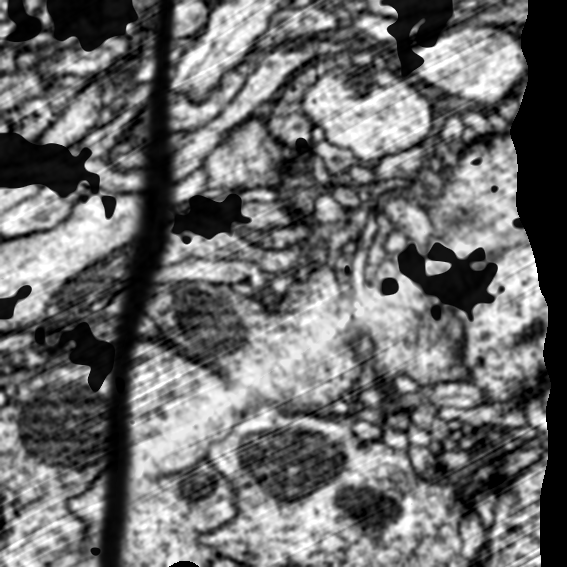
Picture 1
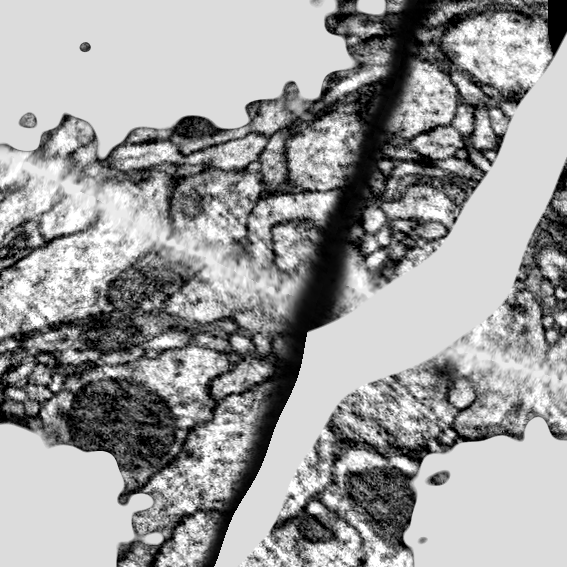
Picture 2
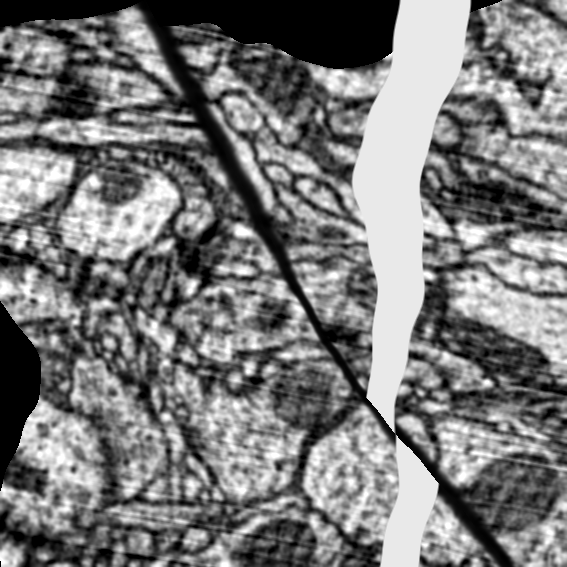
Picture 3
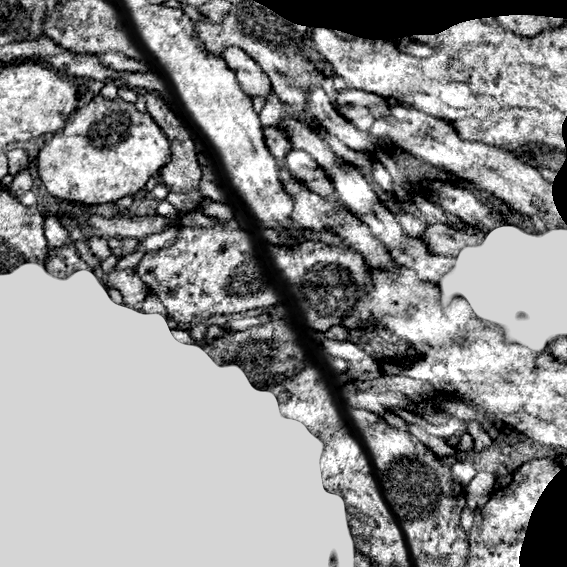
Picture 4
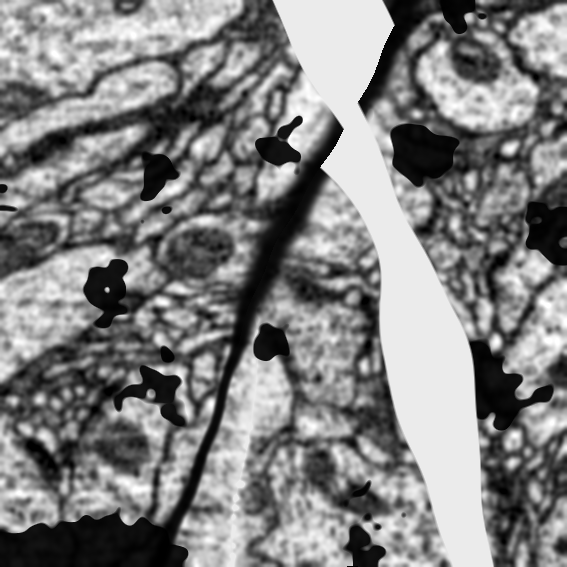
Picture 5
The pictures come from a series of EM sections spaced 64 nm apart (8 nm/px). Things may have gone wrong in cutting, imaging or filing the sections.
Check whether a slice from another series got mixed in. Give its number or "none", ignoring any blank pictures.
none

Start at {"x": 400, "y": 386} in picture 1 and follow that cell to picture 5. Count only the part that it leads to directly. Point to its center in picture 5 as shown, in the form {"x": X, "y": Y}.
{"x": 496, "y": 345}

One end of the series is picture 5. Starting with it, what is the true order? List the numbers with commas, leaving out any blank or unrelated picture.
5, 4, 3, 1, 2

